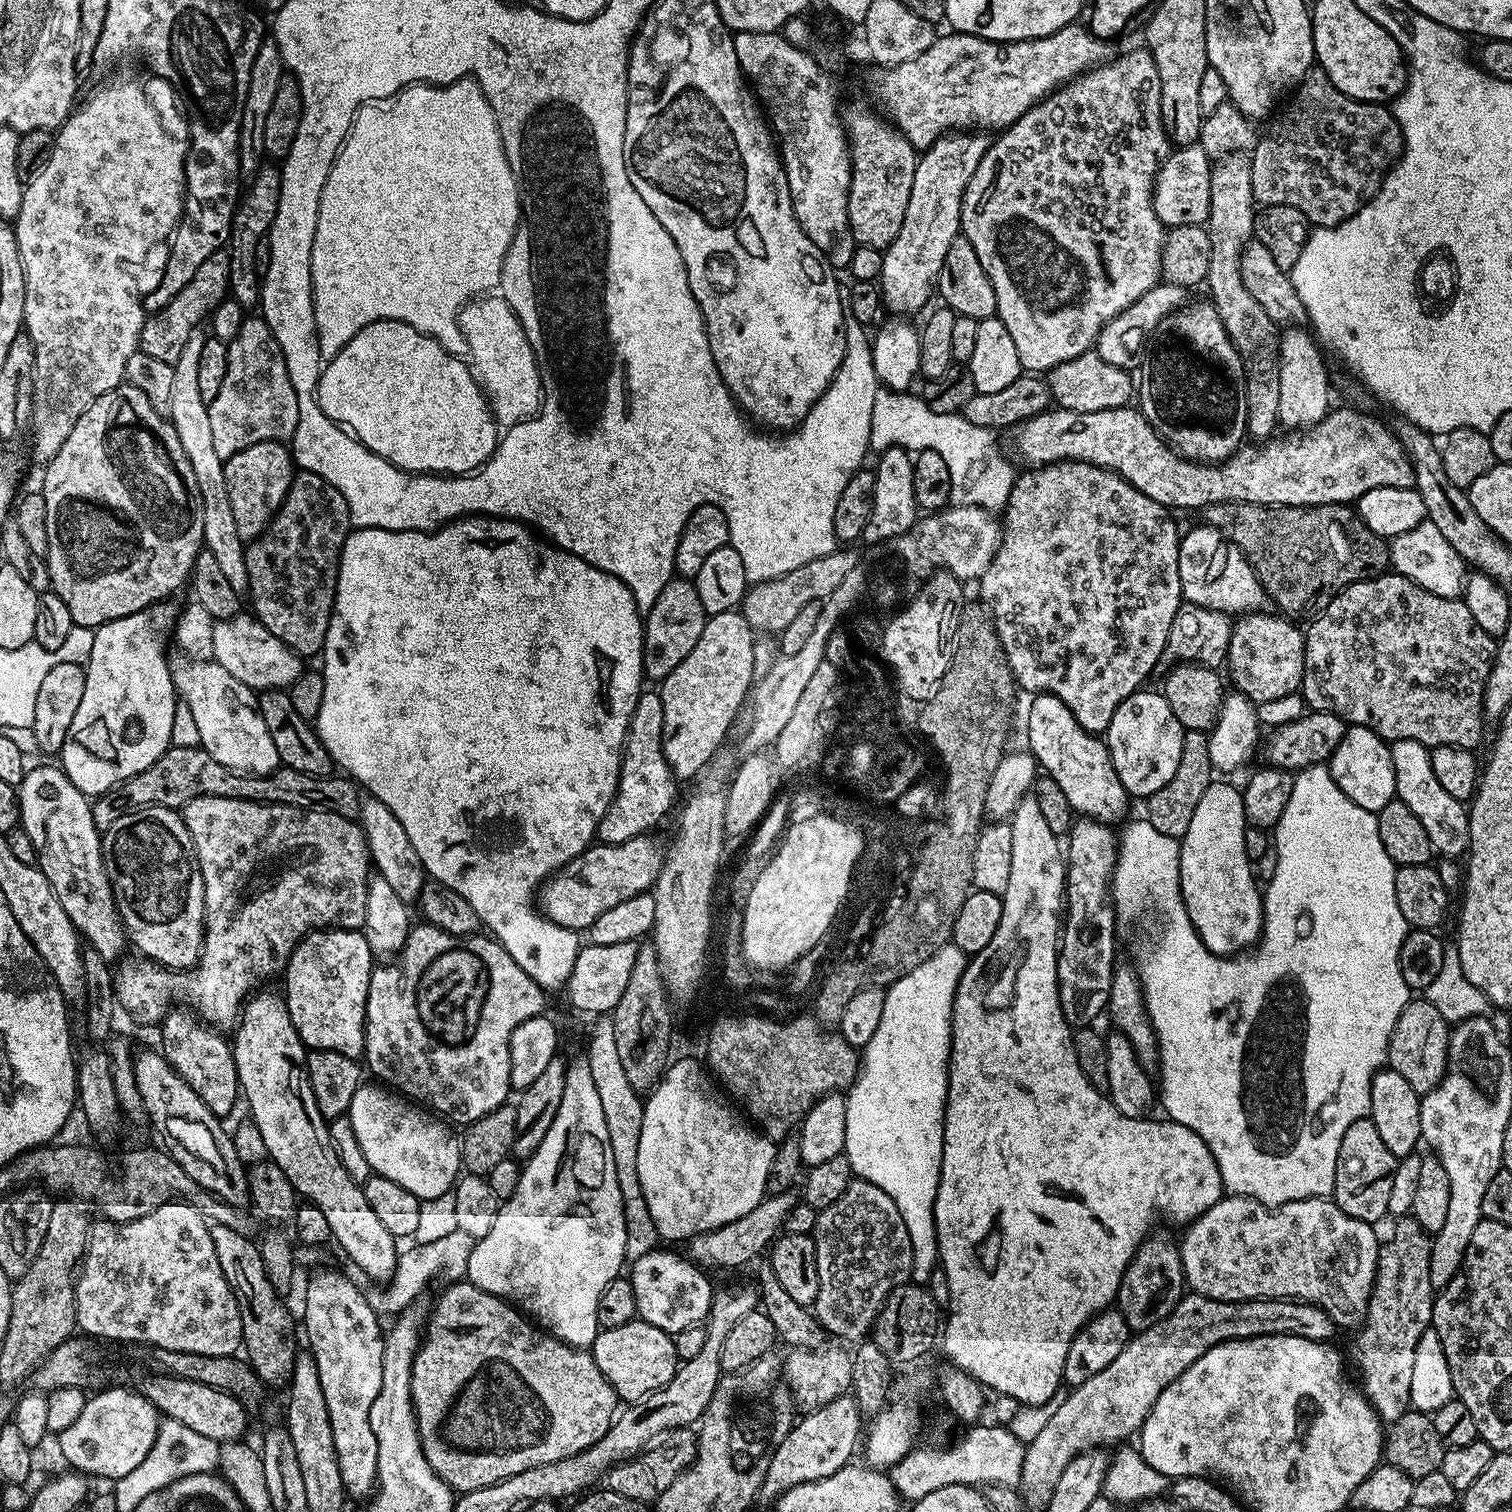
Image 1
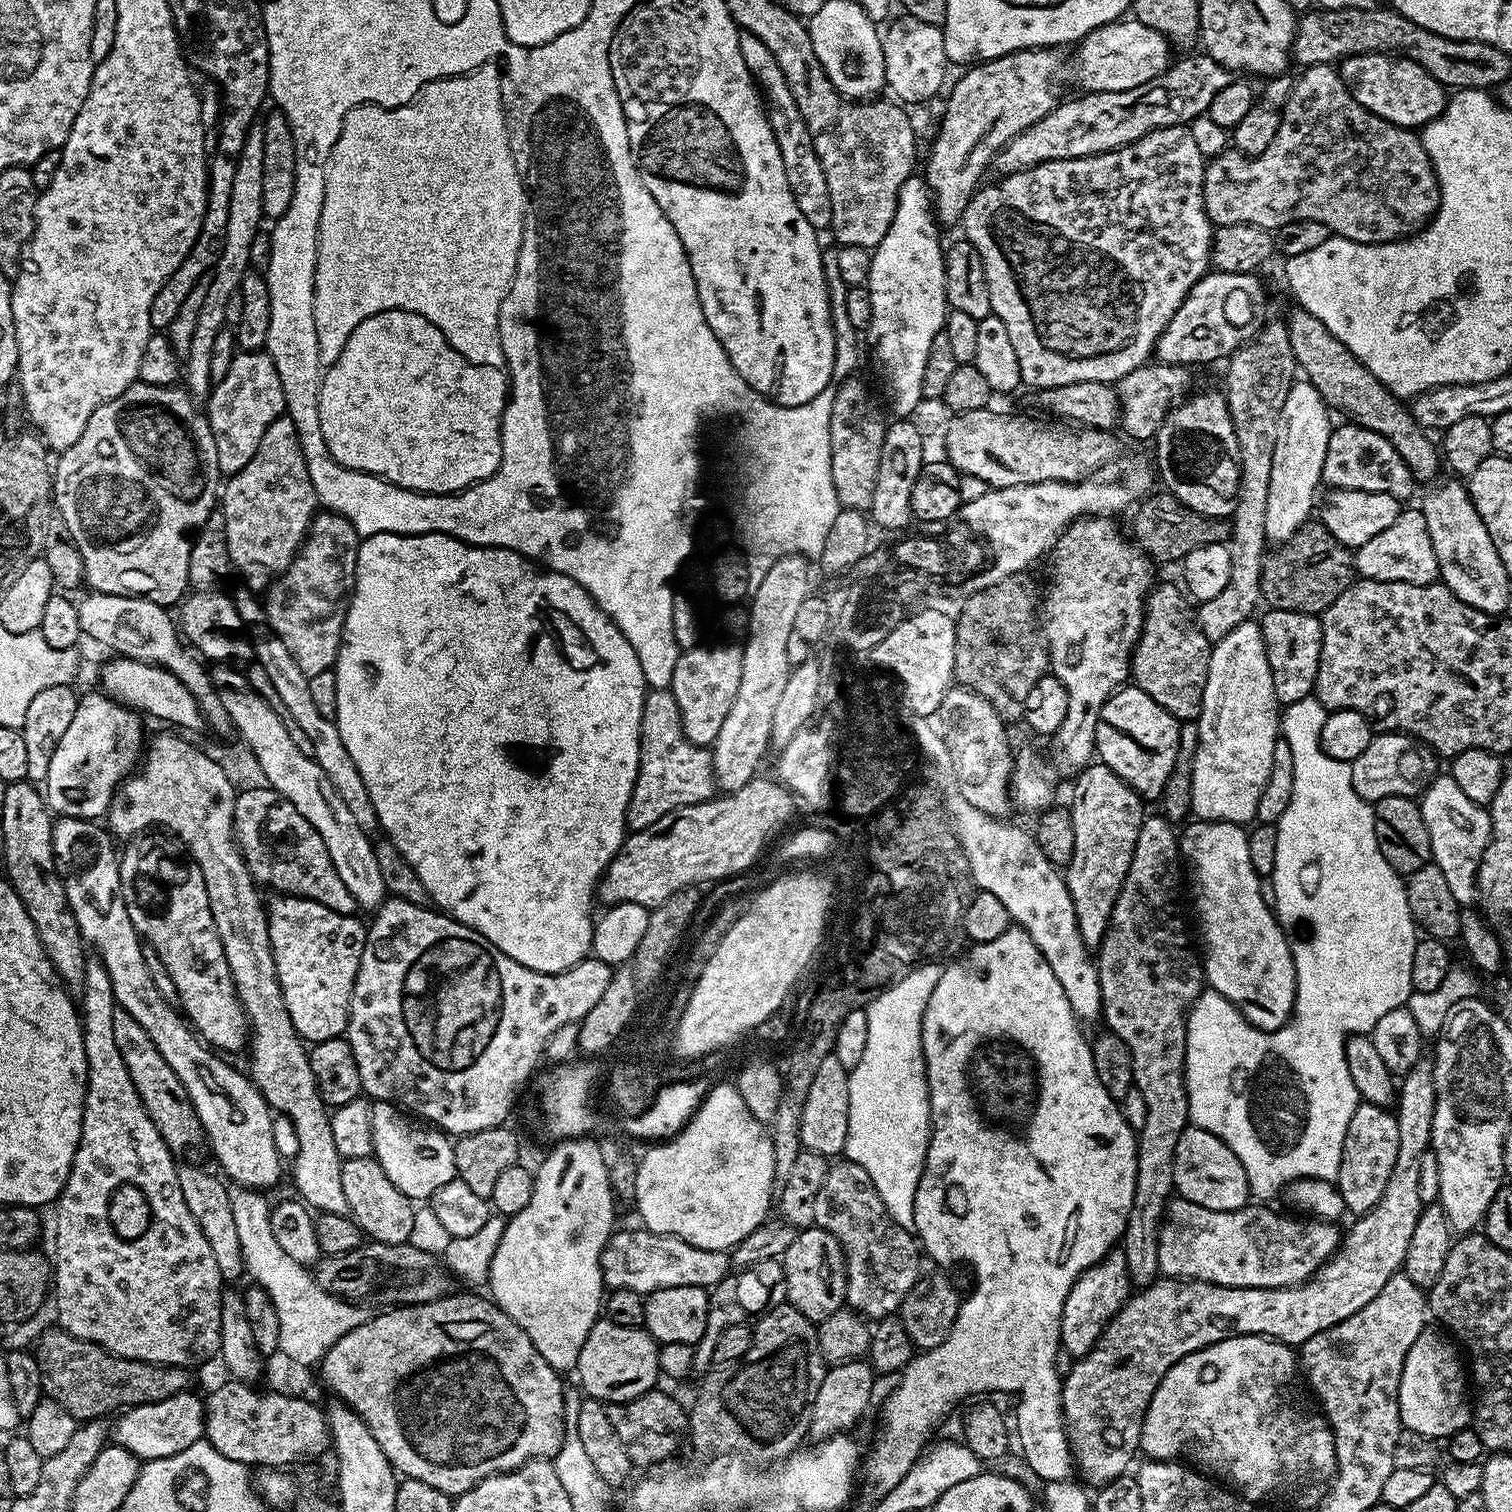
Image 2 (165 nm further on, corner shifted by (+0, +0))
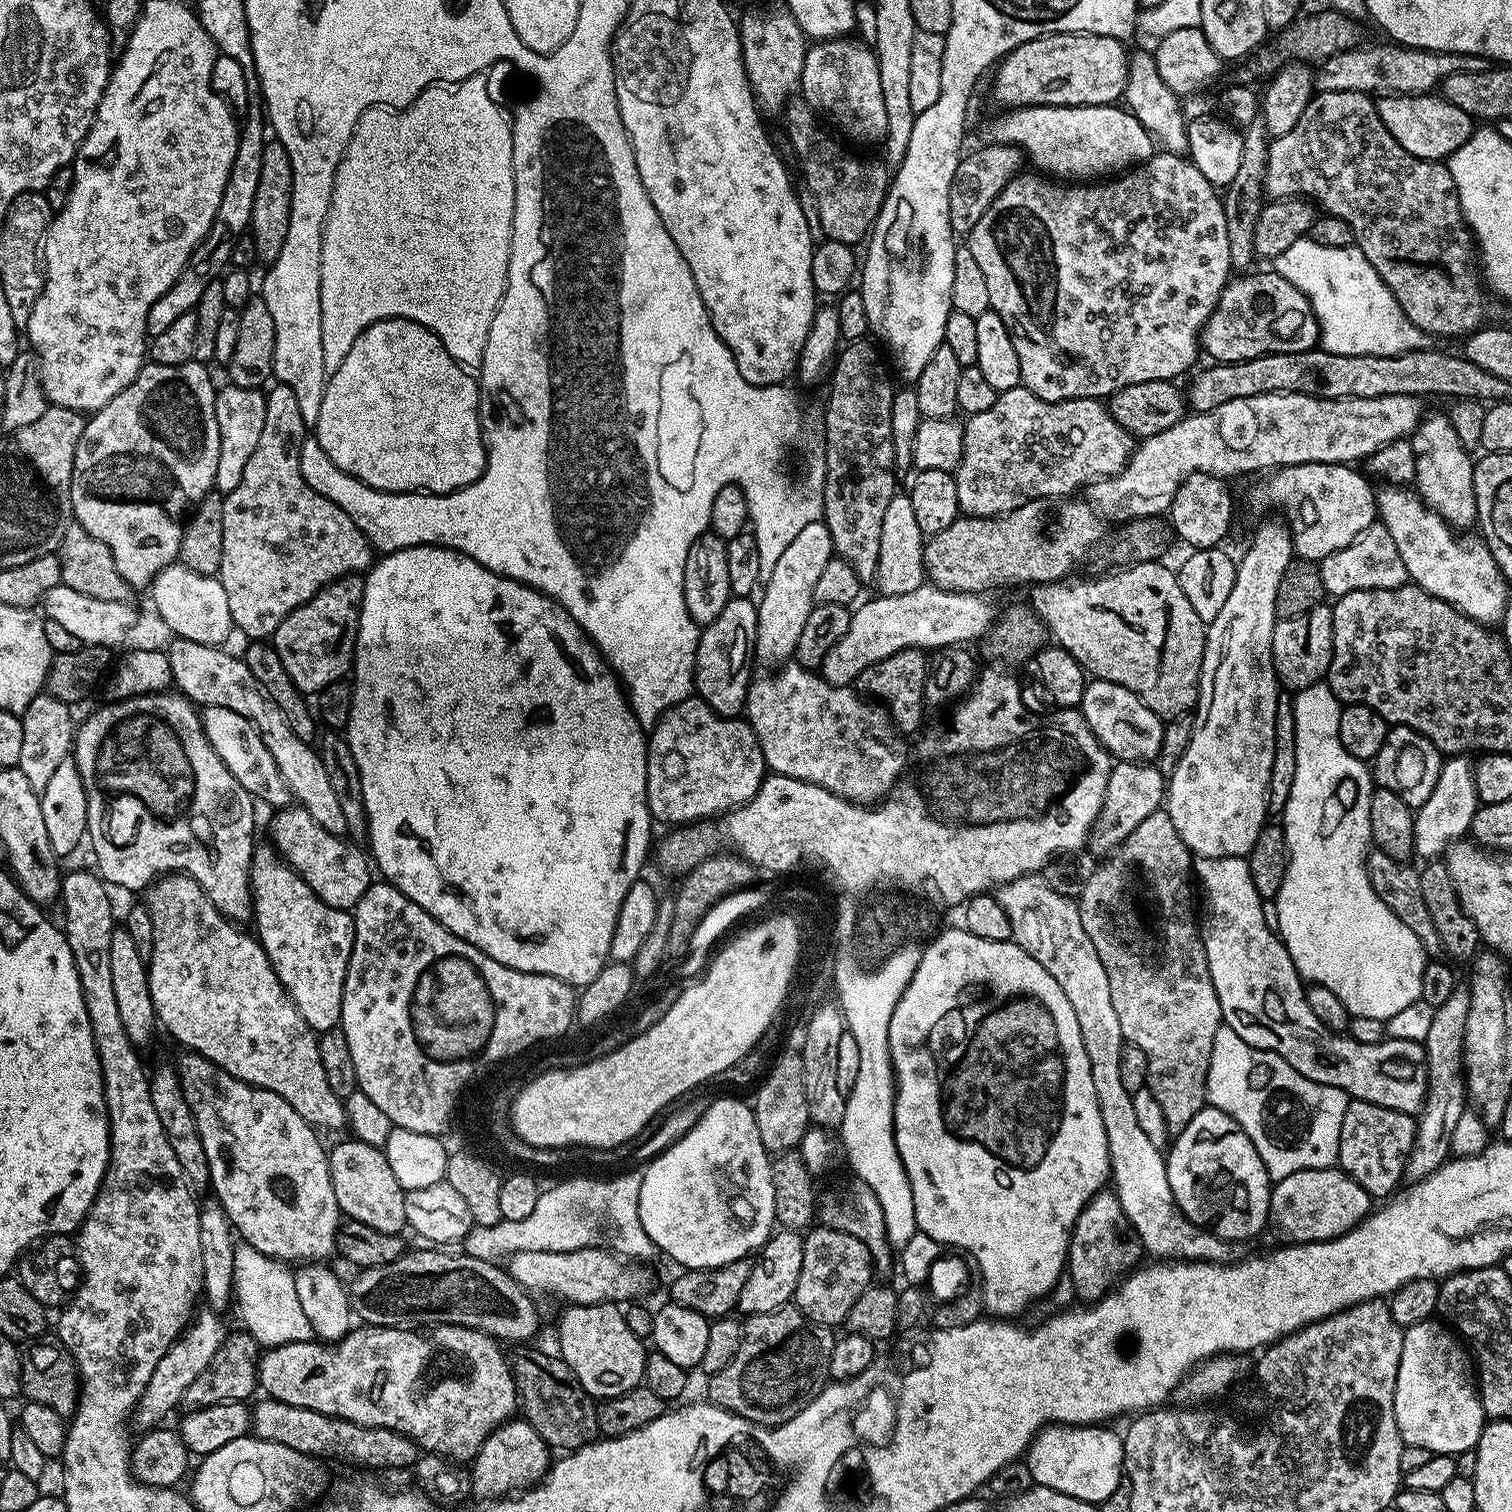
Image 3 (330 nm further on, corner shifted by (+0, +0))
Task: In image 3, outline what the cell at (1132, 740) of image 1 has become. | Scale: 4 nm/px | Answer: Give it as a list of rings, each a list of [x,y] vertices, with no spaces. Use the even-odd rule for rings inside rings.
[[[1093,679],[1084,689],[1080,708],[1101,746],[1117,761],[1152,762],[1160,755],[1165,721],[1152,713],[1130,690],[1114,682]]]

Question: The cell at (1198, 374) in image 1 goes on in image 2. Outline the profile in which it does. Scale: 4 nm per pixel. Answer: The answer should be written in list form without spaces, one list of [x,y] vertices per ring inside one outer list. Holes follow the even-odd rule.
[[[1220,390],[1191,396],[1177,403],[1160,423],[1154,437],[1154,468],[1159,483],[1161,480],[1163,487],[1190,510],[1203,516],[1228,518],[1236,505],[1240,481],[1240,451],[1228,401]]]

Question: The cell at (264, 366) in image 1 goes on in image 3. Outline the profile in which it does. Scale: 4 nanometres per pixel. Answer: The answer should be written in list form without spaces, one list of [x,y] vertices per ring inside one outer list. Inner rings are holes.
[[[231,382],[225,383],[225,388],[221,387],[216,393],[216,405],[214,406],[214,414],[218,418],[218,434],[220,435],[220,453],[218,454],[218,474],[216,475],[215,491],[222,493],[230,493],[234,490],[234,486],[238,486],[238,482],[242,482],[242,470],[246,470],[246,462],[250,462],[250,454],[254,454],[255,448],[258,446],[258,438],[262,435],[262,425],[266,423],[266,395],[261,389],[247,388],[246,386],[238,386]]]

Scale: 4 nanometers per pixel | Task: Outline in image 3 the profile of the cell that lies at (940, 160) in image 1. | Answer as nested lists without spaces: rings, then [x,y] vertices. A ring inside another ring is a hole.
[[[1055,32],[1052,36],[1039,36],[1037,40],[1031,40],[1025,44],[1020,44],[1013,52],[1008,53],[995,65],[996,71],[996,100],[1000,104],[1005,104],[1005,109],[1033,108],[1039,104],[1054,106],[1055,108],[1077,108],[1078,106],[1098,106],[1099,104],[1115,105],[1124,95],[1124,88],[1127,85],[1127,72],[1129,49],[1122,41],[1116,40],[1114,36],[1099,36],[1089,32]]]

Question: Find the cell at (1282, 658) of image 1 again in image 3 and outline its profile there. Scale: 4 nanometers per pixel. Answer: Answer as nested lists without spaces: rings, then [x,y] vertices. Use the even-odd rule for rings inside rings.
[[[1322,602],[1318,606],[1311,608],[1309,612],[1303,612],[1302,615],[1294,618],[1277,619],[1274,634],[1272,635],[1272,665],[1276,671],[1279,687],[1297,693],[1303,688],[1309,688],[1312,684],[1321,683],[1327,677],[1333,650],[1332,610],[1327,603]]]

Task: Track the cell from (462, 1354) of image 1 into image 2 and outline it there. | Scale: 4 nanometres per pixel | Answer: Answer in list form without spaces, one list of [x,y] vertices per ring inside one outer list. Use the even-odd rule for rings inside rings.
[[[449,1294],[438,1298],[434,1302],[425,1304],[405,1304],[403,1306],[392,1306],[381,1316],[373,1315],[362,1326],[350,1330],[330,1350],[318,1365],[318,1376],[325,1389],[332,1388],[332,1392],[349,1408],[359,1414],[366,1422],[366,1426],[382,1446],[382,1454],[391,1462],[393,1468],[401,1477],[418,1482],[426,1482],[426,1486],[434,1486],[434,1490],[442,1490],[447,1496],[453,1498],[470,1490],[478,1482],[482,1482],[487,1476],[495,1476],[497,1472],[512,1472],[515,1468],[521,1468],[527,1460],[543,1460],[553,1458],[563,1444],[564,1436],[564,1406],[563,1396],[566,1387],[562,1382],[561,1373],[555,1372],[534,1350],[534,1342],[508,1315],[499,1308],[491,1299],[483,1300],[480,1296],[456,1296]]]

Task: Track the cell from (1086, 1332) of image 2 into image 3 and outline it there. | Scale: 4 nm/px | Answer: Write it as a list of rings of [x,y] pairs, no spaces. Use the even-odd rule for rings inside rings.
[[[1115,1191],[1097,1192],[1078,1214],[1068,1243],[1066,1273],[1073,1280],[1075,1295],[1084,1302],[1102,1299],[1141,1263],[1140,1256],[1140,1239],[1132,1231],[1130,1218],[1126,1218],[1126,1210],[1122,1210],[1122,1202],[1118,1202]]]

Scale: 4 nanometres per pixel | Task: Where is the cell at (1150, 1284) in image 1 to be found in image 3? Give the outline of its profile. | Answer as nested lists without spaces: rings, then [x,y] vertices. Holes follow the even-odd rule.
[[[1157,810],[1145,818],[1130,838],[1116,845],[1107,856],[1099,861],[1100,864],[1084,881],[1084,889],[1080,892],[1078,903],[1082,930],[1086,930],[1090,942],[1094,942],[1094,950],[1098,950],[1098,958],[1102,958],[1102,967],[1106,970],[1106,978],[1110,981],[1110,999],[1114,1002],[1114,1010],[1118,1013],[1118,1023],[1122,1025],[1122,1034],[1127,1043],[1141,1048],[1146,1053],[1148,1063],[1147,1088],[1154,1094],[1158,1106],[1162,1109],[1162,1118],[1166,1118],[1169,1137],[1175,1138],[1194,1122],[1194,1114],[1198,1114],[1208,1098],[1208,1071],[1210,1070],[1210,1050],[1214,1048],[1214,1034],[1222,1027],[1222,1010],[1218,1002],[1218,994],[1214,990],[1214,982],[1210,978],[1210,966],[1204,953],[1204,939],[1200,937],[1197,909],[1192,909],[1192,892],[1194,896],[1194,856],[1189,852],[1186,842],[1174,830],[1174,822],[1170,822],[1170,814],[1166,810]]]

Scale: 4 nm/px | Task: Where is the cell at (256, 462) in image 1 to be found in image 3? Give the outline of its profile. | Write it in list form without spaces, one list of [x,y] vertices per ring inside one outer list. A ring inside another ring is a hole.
[[[279,382],[273,383],[266,392],[266,423],[262,425],[262,435],[258,438],[258,446],[255,448],[254,454],[250,454],[250,462],[246,462],[246,470],[242,470],[242,482],[238,482],[238,486],[234,486],[234,490],[224,497],[222,566],[218,578],[222,582],[222,590],[226,590],[226,602],[230,602],[230,618],[233,625],[239,631],[241,628],[248,635],[249,641],[268,640],[293,610],[302,606],[310,598],[314,598],[314,594],[318,594],[325,586],[339,580],[342,576],[367,573],[374,563],[372,544],[364,537],[362,530],[358,530],[358,526],[354,526],[350,514],[346,514],[346,510],[334,506],[334,502],[330,502],[330,498],[322,498],[322,494],[318,494],[318,490],[314,490],[306,482],[306,478],[302,478],[300,447],[306,442],[304,431],[306,431],[306,425],[302,418],[302,409],[298,406],[298,394],[294,394],[294,390],[290,390],[290,386]]]

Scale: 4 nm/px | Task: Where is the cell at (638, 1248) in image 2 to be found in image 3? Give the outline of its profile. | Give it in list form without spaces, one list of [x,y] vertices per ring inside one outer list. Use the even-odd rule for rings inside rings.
[[[583,1248],[569,1252],[526,1250],[507,1257],[506,1271],[521,1288],[529,1293],[549,1292],[574,1304],[611,1304],[636,1302],[652,1288],[652,1276],[640,1262],[625,1262],[607,1248]]]

